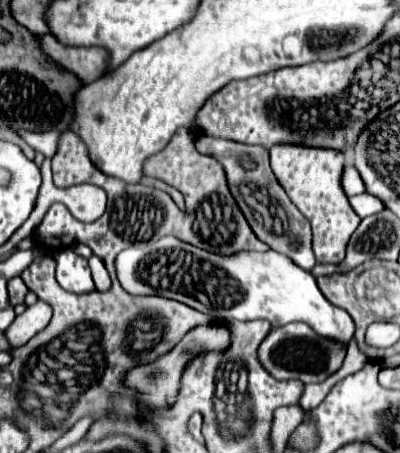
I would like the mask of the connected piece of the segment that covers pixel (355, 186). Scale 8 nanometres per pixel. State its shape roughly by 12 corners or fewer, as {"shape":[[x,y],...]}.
{"shape":[[346,166],[342,186],[348,196],[366,192],[358,170]]}

